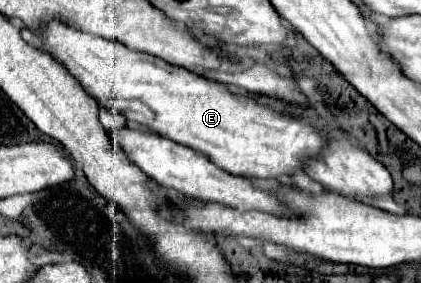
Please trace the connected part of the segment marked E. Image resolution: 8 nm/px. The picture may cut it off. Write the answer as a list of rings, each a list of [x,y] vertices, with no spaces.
[[[56,19],[42,23],[40,31],[34,31],[34,35],[42,43],[38,45],[38,49],[50,53],[82,85],[82,89],[90,97],[94,97],[98,105],[104,105],[112,115],[124,117],[128,123],[144,125],[162,137],[168,137],[184,147],[190,147],[206,155],[214,165],[218,165],[228,173],[262,179],[288,177],[292,175],[294,169],[302,169],[304,159],[314,157],[326,145],[326,139],[318,137],[318,131],[314,133],[314,127],[302,123],[300,119],[282,113],[278,109],[272,109],[270,105],[256,103],[252,97],[234,93],[232,89],[216,81],[204,79],[188,69],[170,65],[164,59],[154,57],[150,53],[130,49],[118,41],[108,41],[98,35],[76,31],[74,27],[64,25]]]

